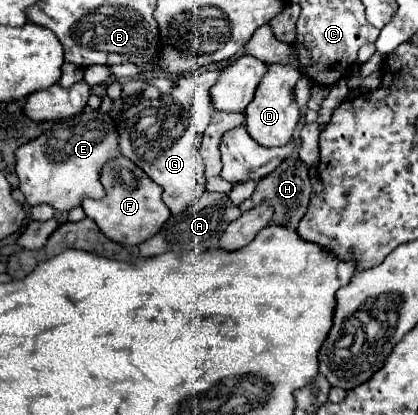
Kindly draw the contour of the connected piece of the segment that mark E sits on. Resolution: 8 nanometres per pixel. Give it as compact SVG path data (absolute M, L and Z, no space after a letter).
M84 110L72 118L56 122L50 130L46 130L36 140L20 146L16 150L16 174L20 178L20 190L24 192L30 206L36 204L52 204L56 210L72 210L82 204L84 198L104 198L104 186L100 182L102 168L120 156L118 148L118 130L116 122L102 114L100 110Z

